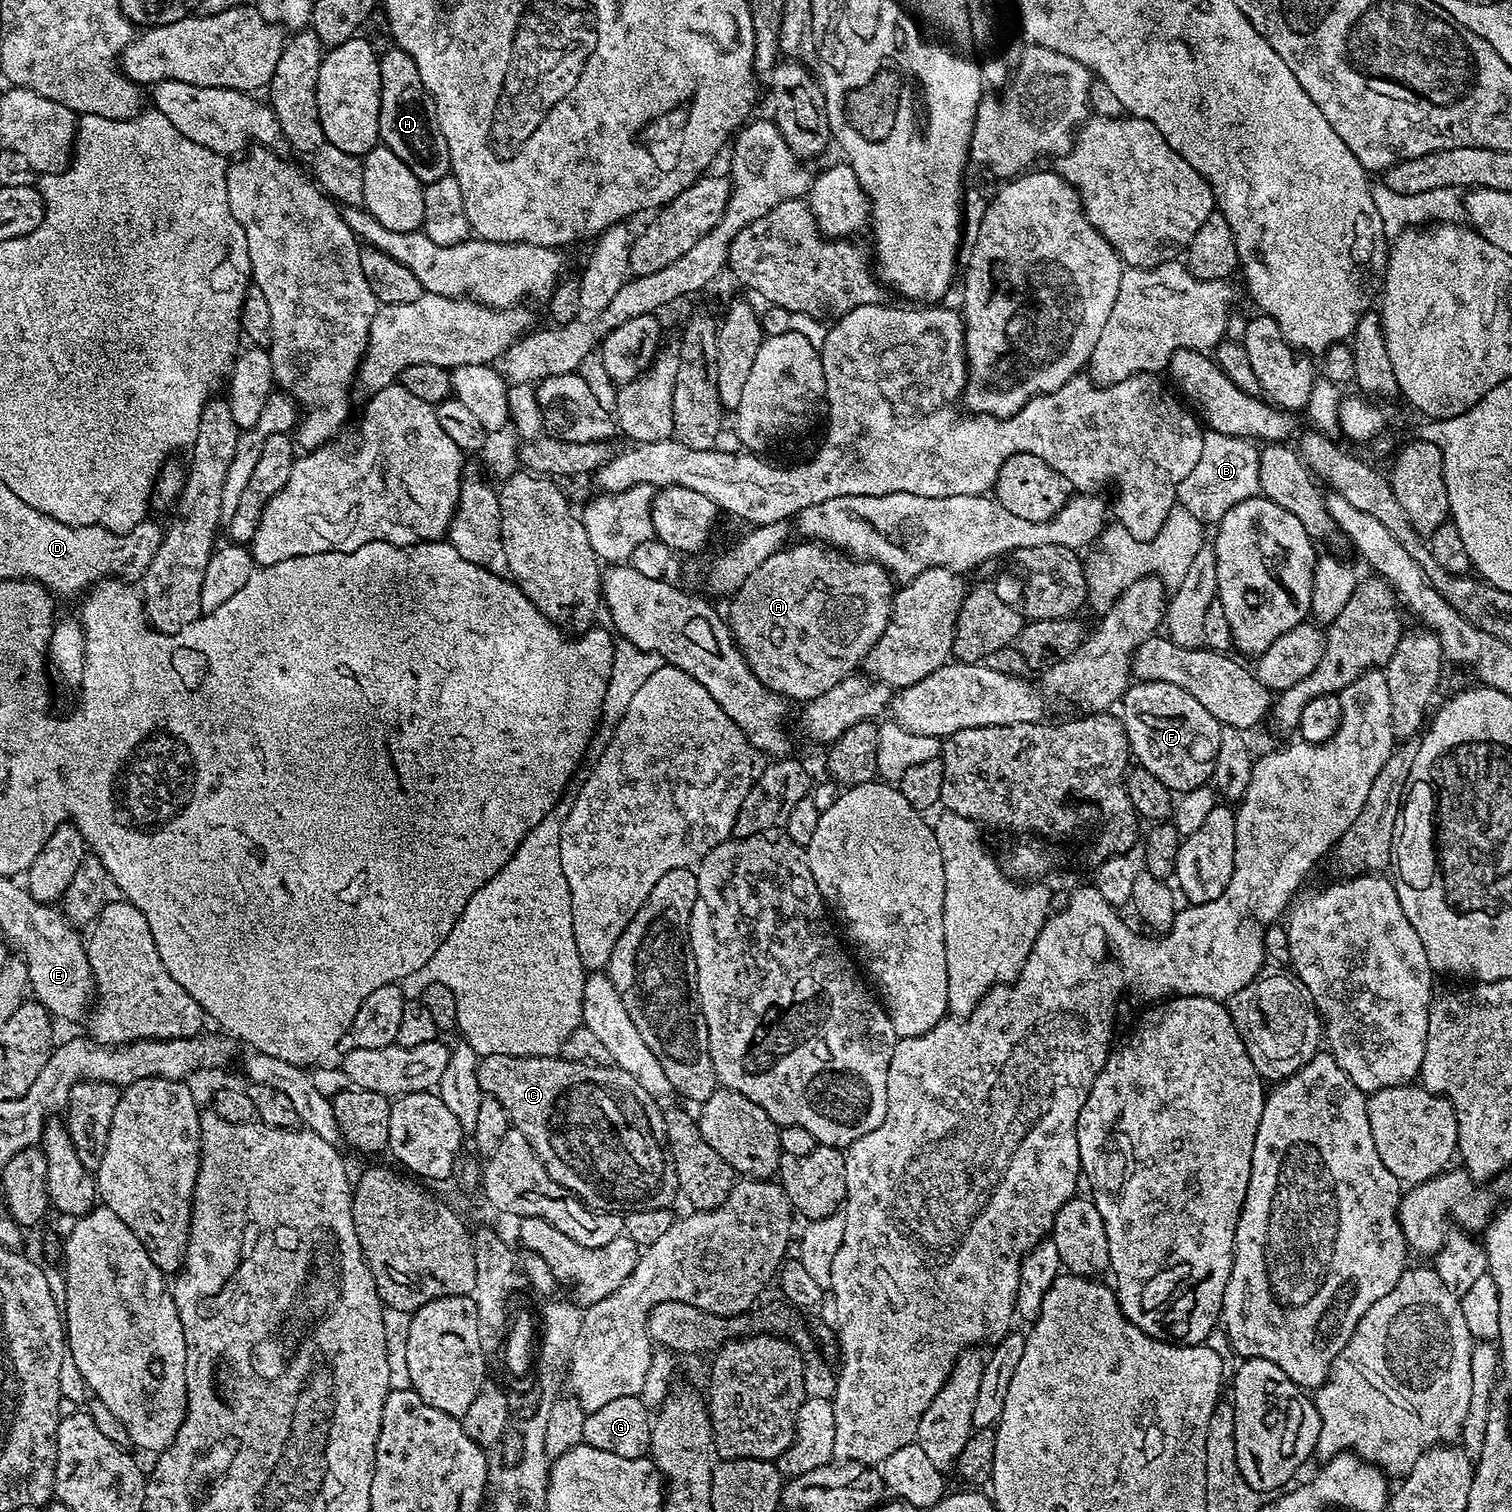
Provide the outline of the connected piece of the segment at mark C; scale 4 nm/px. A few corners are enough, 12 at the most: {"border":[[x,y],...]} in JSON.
{"border":[[479,1057],[546,1174],[593,1212],[678,1200],[626,1070]]}

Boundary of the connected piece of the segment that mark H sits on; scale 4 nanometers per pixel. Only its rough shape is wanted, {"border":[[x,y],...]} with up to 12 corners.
{"border":[[406,50],[379,53],[380,140],[428,185],[451,173]]}

